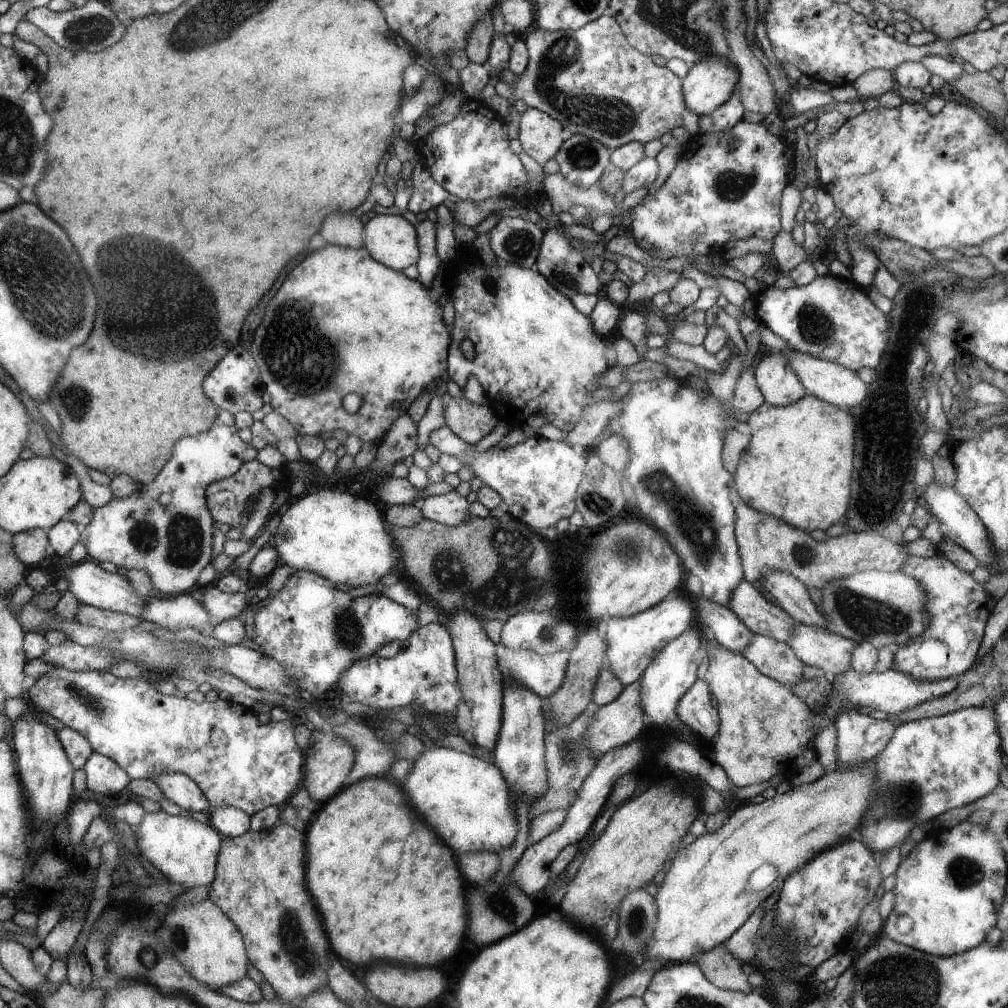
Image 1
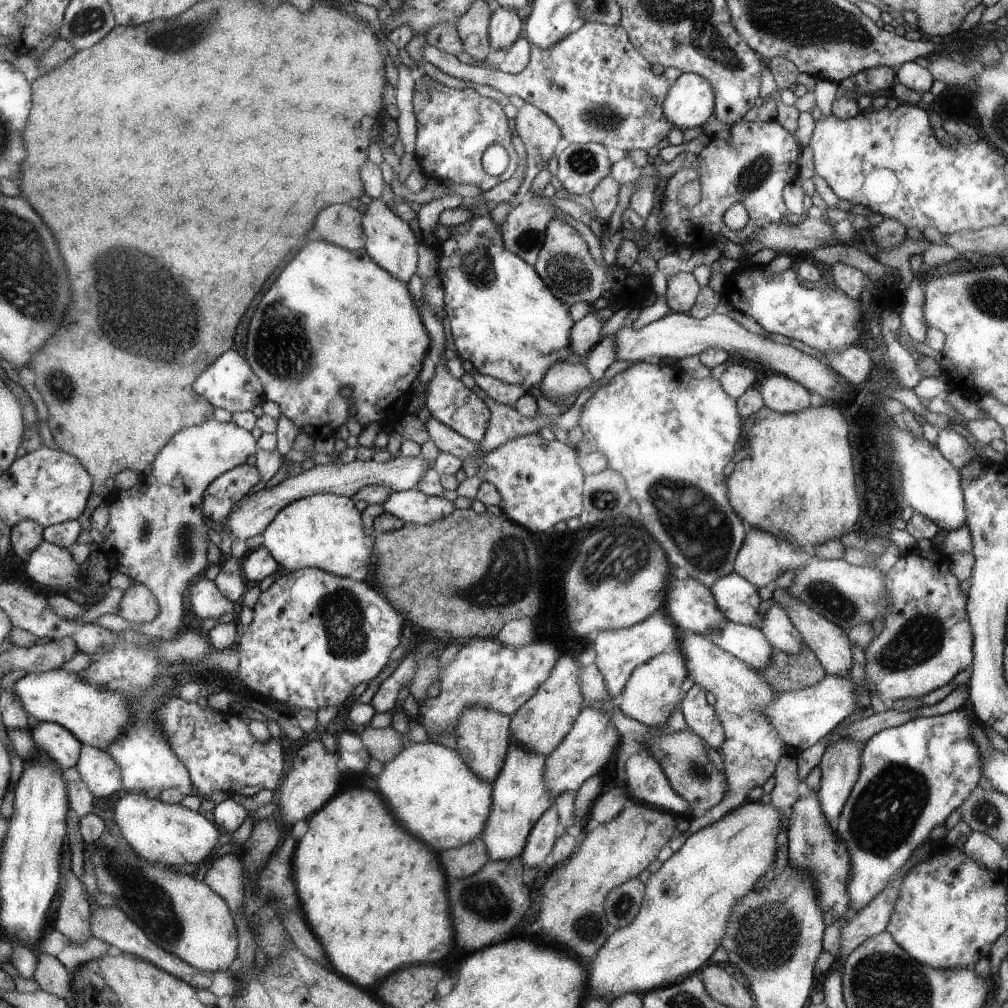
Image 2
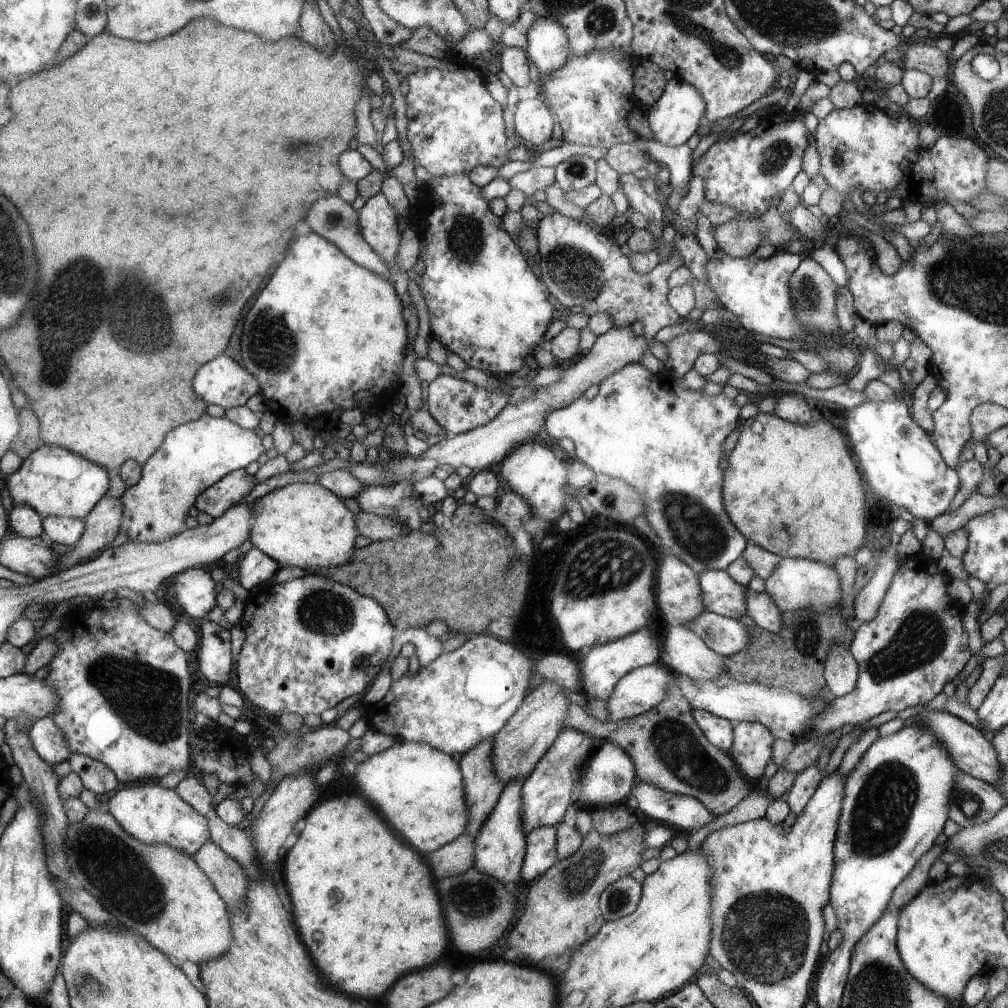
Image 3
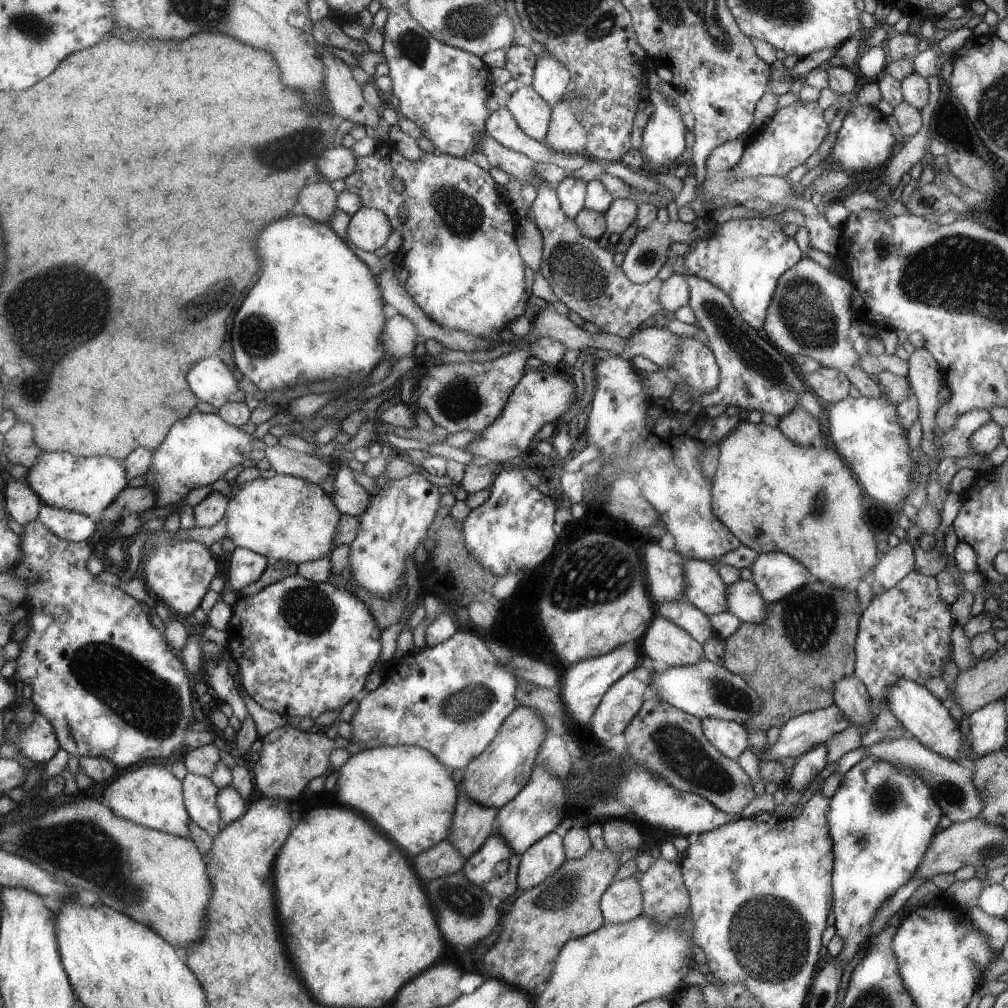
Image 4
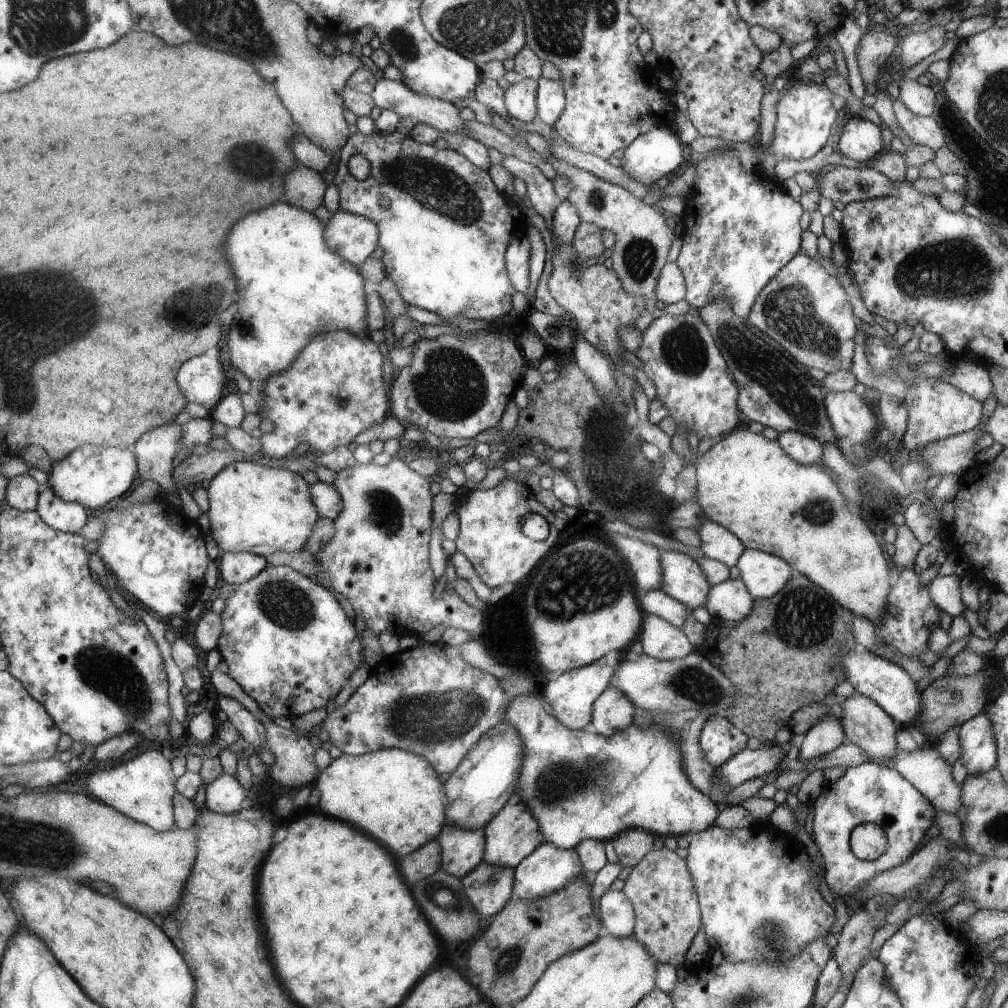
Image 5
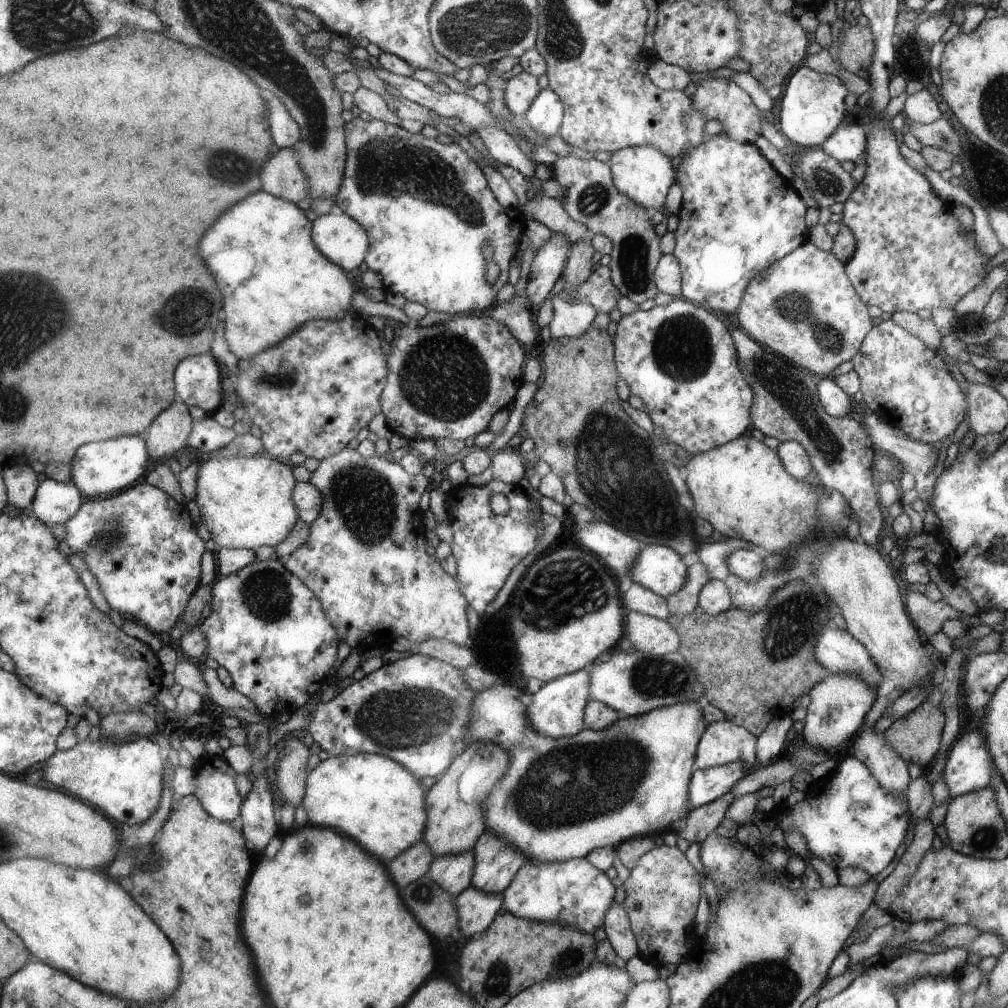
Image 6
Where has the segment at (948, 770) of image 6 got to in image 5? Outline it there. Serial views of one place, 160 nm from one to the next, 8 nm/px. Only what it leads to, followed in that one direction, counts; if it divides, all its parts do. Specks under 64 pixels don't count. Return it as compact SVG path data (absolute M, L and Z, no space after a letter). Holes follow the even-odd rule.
M986 712L973 716L959 727L960 758L968 768L968 775L983 773L996 767L995 732Z

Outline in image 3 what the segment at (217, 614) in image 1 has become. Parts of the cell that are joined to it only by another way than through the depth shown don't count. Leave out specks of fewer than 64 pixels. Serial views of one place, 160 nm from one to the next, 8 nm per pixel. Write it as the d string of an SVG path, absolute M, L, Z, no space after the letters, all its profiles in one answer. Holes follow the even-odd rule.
M192 567L175 574L167 582L172 588L182 610L192 618L204 618L216 606L216 584L210 572L201 567Z

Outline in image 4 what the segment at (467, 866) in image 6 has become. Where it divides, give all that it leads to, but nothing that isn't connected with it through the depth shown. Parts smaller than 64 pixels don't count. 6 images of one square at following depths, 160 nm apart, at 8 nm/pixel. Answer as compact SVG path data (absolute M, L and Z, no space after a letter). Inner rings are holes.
M459 786L459 804L456 806L451 834L447 838L467 859L496 832L496 807L484 806L471 799Z

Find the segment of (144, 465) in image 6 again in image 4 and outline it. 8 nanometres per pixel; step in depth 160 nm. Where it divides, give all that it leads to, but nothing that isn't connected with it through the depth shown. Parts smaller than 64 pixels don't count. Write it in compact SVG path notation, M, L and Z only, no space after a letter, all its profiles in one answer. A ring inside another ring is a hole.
M42 451L28 469L24 480L49 507L88 515L98 522L101 512L127 488L124 465L116 459L103 456L80 457L66 451Z

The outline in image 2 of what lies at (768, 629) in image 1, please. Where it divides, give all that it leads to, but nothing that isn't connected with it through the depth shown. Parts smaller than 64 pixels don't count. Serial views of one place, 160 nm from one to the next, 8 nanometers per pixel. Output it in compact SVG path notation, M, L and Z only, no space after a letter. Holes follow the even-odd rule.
M736 572L719 578L711 586L716 604L728 621L760 629L764 615L758 608L763 601L758 590L759 587Z

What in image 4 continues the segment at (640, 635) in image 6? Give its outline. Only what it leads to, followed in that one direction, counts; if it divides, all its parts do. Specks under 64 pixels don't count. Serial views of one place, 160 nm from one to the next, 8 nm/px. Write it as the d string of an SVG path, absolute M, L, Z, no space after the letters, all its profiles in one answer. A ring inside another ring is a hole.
M659 614L651 622L647 632L643 634L640 646L643 655L652 660L666 662L669 667L692 666L706 659L702 649L703 643L688 634L683 627L676 626L676 623Z

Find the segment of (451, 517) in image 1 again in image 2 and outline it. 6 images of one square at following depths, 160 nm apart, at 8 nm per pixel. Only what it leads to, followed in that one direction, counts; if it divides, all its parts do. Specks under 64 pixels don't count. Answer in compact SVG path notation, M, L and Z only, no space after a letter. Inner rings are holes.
M414 489L394 491L382 504L385 512L401 518L405 523L430 524L443 519L455 509L446 497L430 496Z

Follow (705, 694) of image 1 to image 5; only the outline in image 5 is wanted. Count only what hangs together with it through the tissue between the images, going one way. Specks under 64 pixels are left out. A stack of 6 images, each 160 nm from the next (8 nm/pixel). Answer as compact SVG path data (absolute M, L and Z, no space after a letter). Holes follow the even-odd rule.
M714 715L706 719L699 731L699 745L710 764L716 768L746 749L749 736L734 726L726 715Z

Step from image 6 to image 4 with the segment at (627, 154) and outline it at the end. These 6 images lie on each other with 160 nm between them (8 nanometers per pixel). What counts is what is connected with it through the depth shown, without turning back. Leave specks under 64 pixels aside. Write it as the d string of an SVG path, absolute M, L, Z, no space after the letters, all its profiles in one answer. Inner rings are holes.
M651 92L648 98L654 112L642 130L642 156L652 164L665 166L686 150L686 126L682 112L662 93Z

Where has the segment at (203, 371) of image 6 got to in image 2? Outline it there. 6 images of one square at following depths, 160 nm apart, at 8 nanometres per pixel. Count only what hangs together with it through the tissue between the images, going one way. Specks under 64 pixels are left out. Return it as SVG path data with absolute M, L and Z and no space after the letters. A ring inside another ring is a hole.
M227 350L199 376L194 382L193 389L204 395L216 408L225 408L234 414L251 411L254 406L262 404L262 394L266 394L266 391L262 390L262 385L250 362L242 358L236 350Z

